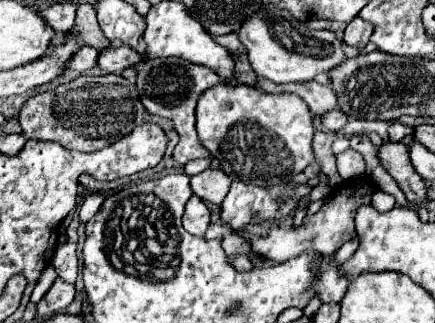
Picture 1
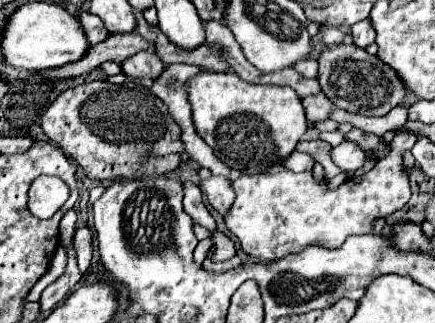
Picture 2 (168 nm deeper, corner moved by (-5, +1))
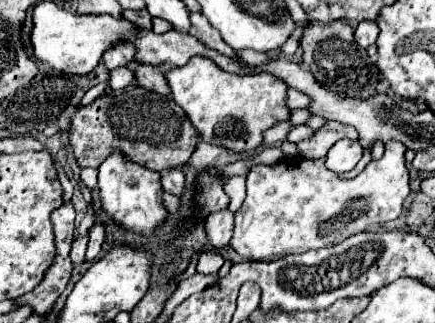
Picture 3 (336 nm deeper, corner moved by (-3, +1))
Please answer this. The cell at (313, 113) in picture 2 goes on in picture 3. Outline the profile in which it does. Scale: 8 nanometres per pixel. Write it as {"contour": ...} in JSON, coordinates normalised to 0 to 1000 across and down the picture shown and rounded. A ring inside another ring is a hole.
{"contour":[[[664,276],[660,288],[660,331],[664,337],[710,337],[715,325],[715,300],[683,282],[683,276]]]}

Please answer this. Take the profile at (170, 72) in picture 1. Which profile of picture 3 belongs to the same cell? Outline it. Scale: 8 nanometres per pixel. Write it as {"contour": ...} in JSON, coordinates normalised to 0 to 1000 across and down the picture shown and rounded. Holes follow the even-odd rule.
{"contour":[[[526,548],[517,560],[517,591],[526,604],[526,647],[545,653],[563,616],[563,548]]]}

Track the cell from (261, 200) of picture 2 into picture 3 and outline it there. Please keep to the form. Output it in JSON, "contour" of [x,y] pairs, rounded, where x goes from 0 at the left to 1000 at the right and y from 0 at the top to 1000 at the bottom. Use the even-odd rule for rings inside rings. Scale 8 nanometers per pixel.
{"contour":[[[894,437],[885,480],[871,498],[853,498],[821,548],[779,554],[747,517],[747,492],[701,492],[692,480],[660,486],[632,511],[582,511],[568,536],[568,610],[540,659],[540,709],[531,765],[563,802],[632,808],[651,789],[701,783],[715,771],[761,765],[798,734],[839,715],[857,690],[890,690],[922,666],[926,628],[940,591],[940,529],[931,517],[926,443]]]}

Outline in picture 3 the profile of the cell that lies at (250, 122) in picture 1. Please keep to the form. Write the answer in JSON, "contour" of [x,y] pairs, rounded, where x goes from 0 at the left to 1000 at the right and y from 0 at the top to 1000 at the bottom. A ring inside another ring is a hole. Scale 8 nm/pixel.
{"contour":[[[448,176],[430,201],[389,220],[379,238],[402,319],[430,350],[457,424],[485,449],[582,480],[605,449],[605,406],[669,368],[660,263],[632,232],[540,232],[503,214],[480,183]]]}

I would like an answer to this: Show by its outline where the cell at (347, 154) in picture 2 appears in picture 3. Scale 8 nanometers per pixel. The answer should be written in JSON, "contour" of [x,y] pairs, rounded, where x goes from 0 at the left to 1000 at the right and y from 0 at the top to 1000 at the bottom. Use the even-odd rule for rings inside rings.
{"contour":[[[784,430],[756,461],[747,511],[770,536],[793,536],[807,529],[830,486],[834,486],[834,455],[825,449],[825,437]]]}

